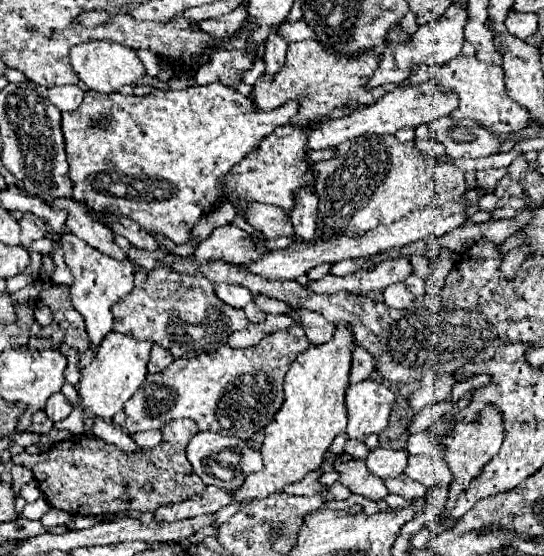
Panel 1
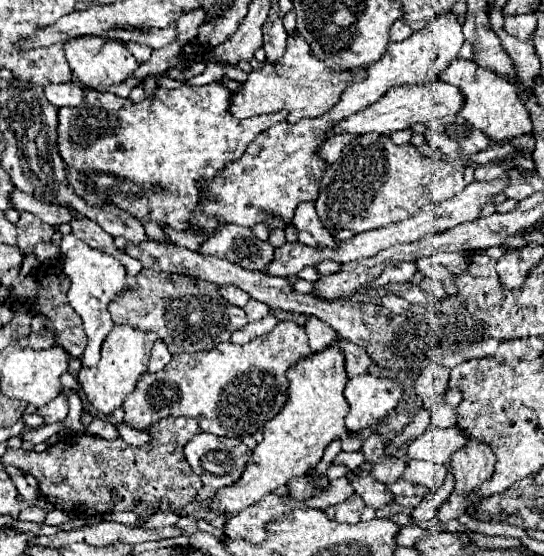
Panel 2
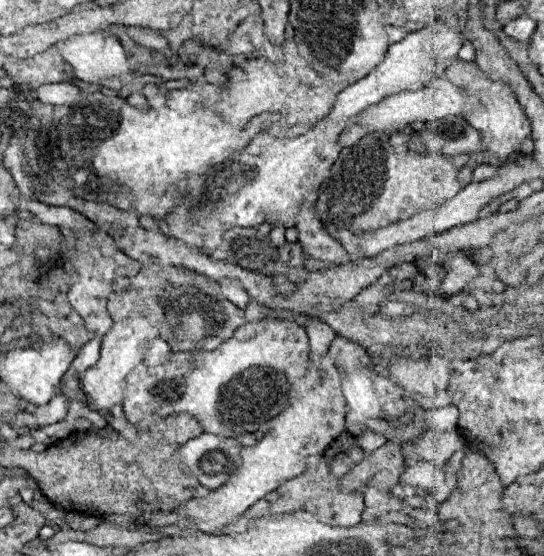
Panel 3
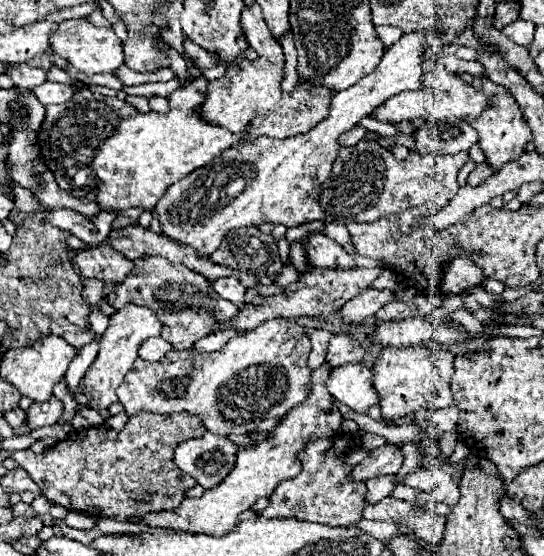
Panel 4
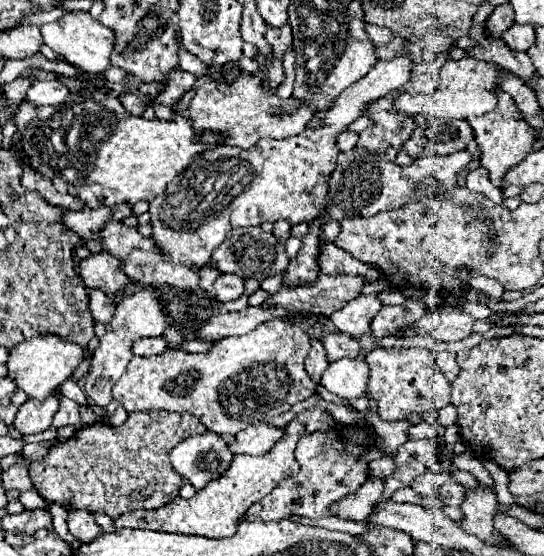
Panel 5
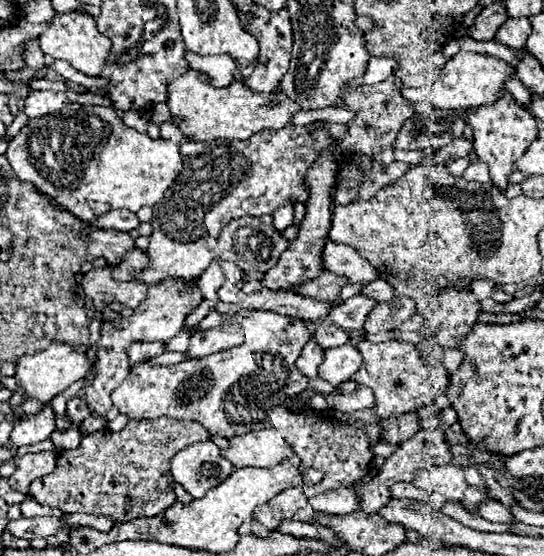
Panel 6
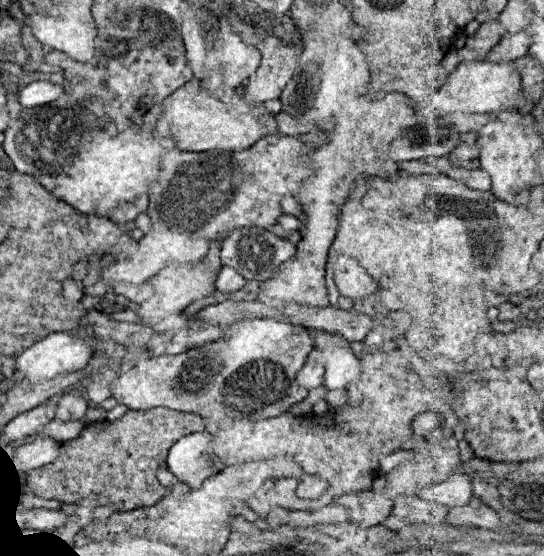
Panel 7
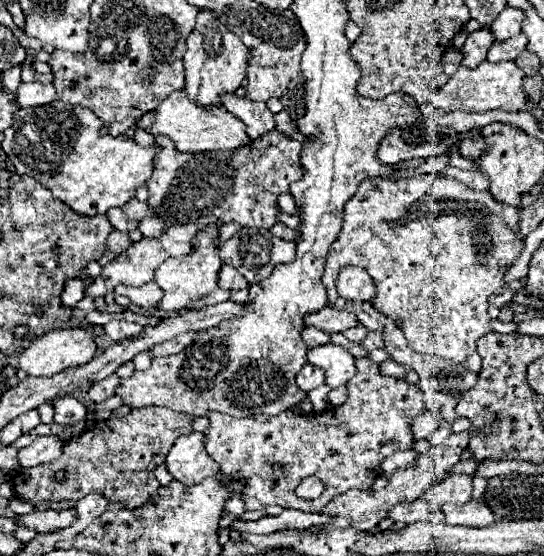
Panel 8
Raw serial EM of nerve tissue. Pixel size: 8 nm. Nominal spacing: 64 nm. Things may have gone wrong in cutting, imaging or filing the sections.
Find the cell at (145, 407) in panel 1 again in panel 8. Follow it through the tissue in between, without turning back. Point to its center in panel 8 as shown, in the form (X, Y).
(249, 365)

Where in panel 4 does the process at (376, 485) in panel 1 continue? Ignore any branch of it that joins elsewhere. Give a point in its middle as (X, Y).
(429, 528)

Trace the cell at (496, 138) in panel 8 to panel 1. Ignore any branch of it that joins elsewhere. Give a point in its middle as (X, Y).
(483, 96)

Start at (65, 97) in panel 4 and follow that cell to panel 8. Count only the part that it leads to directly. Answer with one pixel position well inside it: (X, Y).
(28, 96)

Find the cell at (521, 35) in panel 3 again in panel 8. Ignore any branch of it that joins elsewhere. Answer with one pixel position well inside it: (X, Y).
(501, 51)

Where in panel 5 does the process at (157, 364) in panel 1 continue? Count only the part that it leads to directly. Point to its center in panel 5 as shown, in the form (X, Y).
(145, 347)

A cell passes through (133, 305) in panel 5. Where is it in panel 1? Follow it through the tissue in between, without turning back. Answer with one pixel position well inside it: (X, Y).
(120, 369)

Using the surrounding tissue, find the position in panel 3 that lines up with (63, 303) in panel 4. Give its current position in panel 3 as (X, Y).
(63, 303)

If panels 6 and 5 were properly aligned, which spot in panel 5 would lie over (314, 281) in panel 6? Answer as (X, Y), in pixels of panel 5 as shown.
(317, 290)

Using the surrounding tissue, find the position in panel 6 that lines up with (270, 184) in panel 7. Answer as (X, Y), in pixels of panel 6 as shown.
(267, 175)

